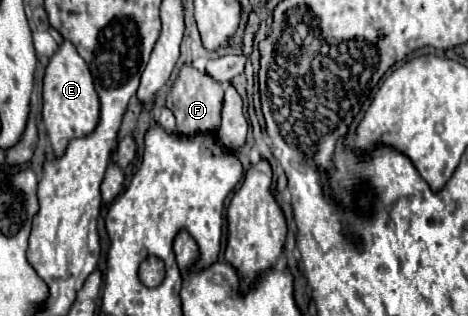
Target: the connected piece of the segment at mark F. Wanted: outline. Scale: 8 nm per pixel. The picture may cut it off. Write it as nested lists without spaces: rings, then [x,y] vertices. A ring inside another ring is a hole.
[[[184,65],[180,69],[180,75],[176,83],[172,85],[166,107],[176,115],[178,121],[178,133],[184,137],[194,137],[198,133],[216,133],[220,127],[220,109],[224,99],[224,87],[218,85],[212,77],[206,77],[206,73],[196,71],[192,65]]]

